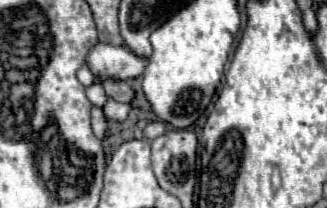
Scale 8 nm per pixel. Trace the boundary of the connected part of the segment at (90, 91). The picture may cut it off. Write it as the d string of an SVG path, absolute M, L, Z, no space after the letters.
M94 81L94 85L86 89L86 97L90 99L90 103L92 103L94 107L102 107L102 105L106 103L106 95L104 95L102 83L100 83L100 81Z

